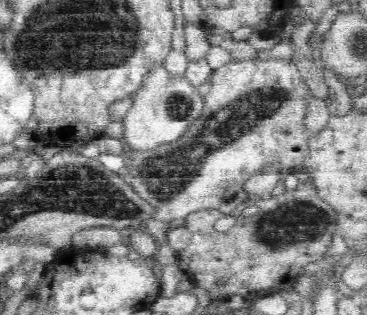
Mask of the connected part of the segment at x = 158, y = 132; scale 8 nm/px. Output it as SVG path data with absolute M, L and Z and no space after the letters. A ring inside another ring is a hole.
M164 65L150 72L132 97L133 105L124 117L131 153L159 148L180 139L202 116L205 104L205 97L200 94L198 86L192 85L186 77L171 76Z

